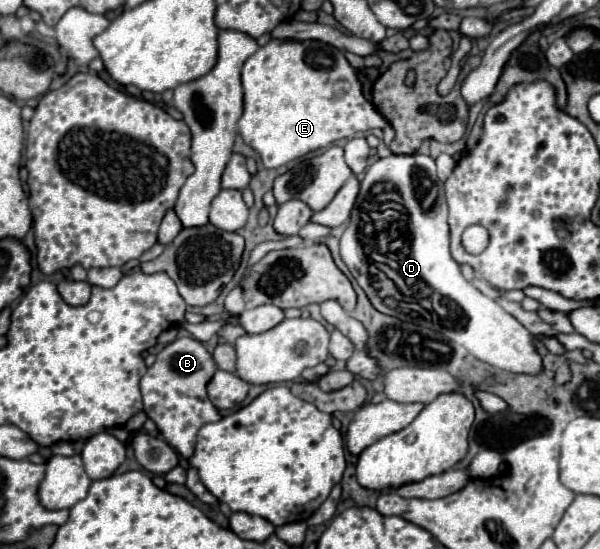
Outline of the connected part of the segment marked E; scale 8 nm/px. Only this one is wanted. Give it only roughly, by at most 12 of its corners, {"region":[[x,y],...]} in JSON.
{"region":[[272,39],[238,131],[266,169],[386,119],[344,53]]}

